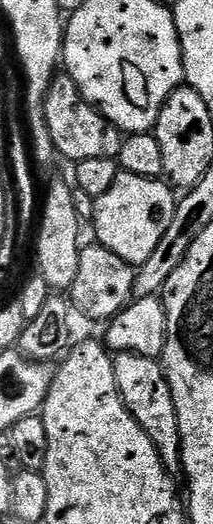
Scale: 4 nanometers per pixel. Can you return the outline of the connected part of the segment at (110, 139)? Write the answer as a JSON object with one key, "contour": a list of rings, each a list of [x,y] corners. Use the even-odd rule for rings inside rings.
{"contour":[[[67,75],[53,78],[45,96],[45,122],[51,131],[51,143],[58,154],[61,153],[70,163],[83,159],[117,159],[121,156],[123,134],[102,115],[79,91],[75,79]]]}

